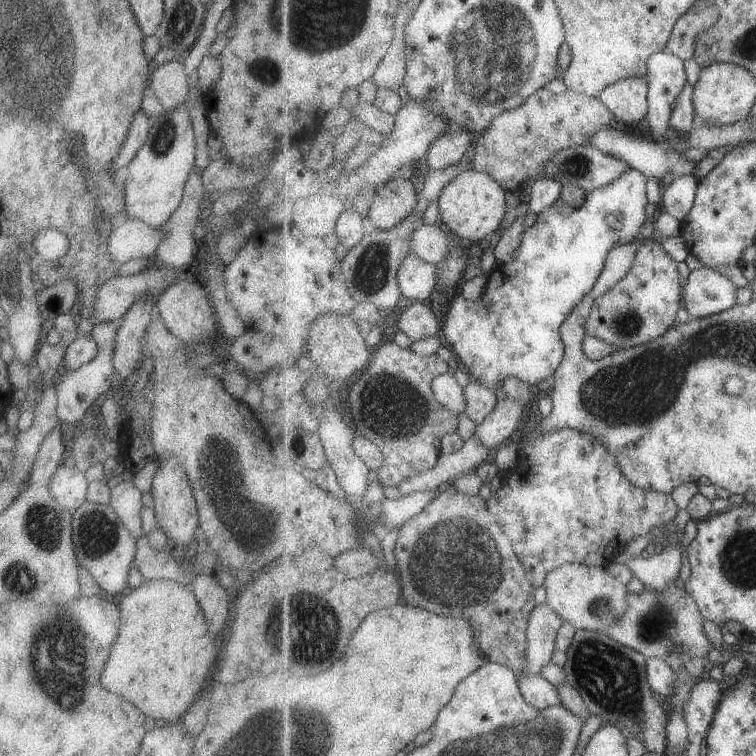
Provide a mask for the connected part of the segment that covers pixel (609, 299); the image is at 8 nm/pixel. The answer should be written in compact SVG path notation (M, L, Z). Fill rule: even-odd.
M647 238L635 254L627 277L596 298L586 323L586 335L605 340L616 351L637 347L668 333L677 324L679 308L682 308L681 278L677 262L663 250L661 242Z

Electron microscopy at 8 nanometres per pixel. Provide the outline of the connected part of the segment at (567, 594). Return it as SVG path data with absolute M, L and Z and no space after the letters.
M568 563L554 569L545 578L543 587L546 591L546 604L577 630L603 630L626 609L627 586L614 578L607 567Z

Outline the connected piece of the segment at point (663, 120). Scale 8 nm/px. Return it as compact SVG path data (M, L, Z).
M668 50L656 53L648 61L648 74L645 80L649 86L648 102L650 108L644 123L649 124L649 128L656 135L655 141L659 145L662 145L665 149L673 149L665 139L665 135L669 128L672 113L674 112L673 104L675 105L677 98L688 82L685 60L678 58Z

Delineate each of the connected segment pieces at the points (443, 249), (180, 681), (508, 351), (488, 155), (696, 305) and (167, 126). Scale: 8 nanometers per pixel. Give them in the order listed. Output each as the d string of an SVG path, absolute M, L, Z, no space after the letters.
M422 225L418 227L408 239L410 250L408 254L419 258L425 263L433 265L439 263L448 251L448 241L446 240L443 226Z
M162 578L145 579L142 584L133 590L127 590L119 598L115 600L116 605L119 606L119 634L117 634L117 640L109 652L109 658L101 670L101 676L99 676L99 682L105 690L113 692L113 694L119 694L123 700L131 702L141 714L145 714L147 718L153 718L153 720L180 720L184 713L190 708L193 703L193 698L197 694L197 690L201 688L203 680L205 680L205 674L209 670L209 658L213 662L213 652L215 652L215 646L213 646L213 636L207 632L205 628L205 620L203 620L203 614L197 605L196 599L189 587L183 587L176 584L171 580L164 580Z
M629 168L620 178L617 178L613 183L606 186L597 188L586 194L586 201L579 208L572 210L568 217L562 217L558 208L551 208L544 211L541 215L537 216L537 223L532 227L526 229L523 234L523 240L514 258L511 262L505 265L496 264L492 273L490 274L491 281L487 282L483 293L475 301L464 300L459 295L455 297L455 300L449 304L449 310L447 310L446 319L442 327L442 331L446 337L446 341L454 349L454 357L470 374L471 378L478 379L479 382L485 384L488 388L495 389L497 386L504 384L504 381L510 377L518 377L520 380L527 382L529 385L536 385L541 380L552 381L560 365L564 362L566 354L566 345L564 342L564 336L561 335L561 330L565 320L572 314L572 311L583 301L586 295L589 295L595 287L595 282L602 276L603 270L606 266L606 261L609 252L618 245L629 245L633 243L633 240L637 238L641 226L645 224L645 220L648 219L645 210L647 210L647 181L648 177L642 174L636 169Z
M540 89L523 106L505 112L492 123L492 126L489 126L486 132L479 134L474 146L472 166L475 171L489 174L489 177L499 183L505 192L515 192L523 184L527 184L531 177L542 173L546 164L557 152L576 145L585 145L589 135L602 127L609 126L615 120L613 112L598 97L589 97L572 91L557 95L549 90Z
M704 266L690 272L684 288L689 318L704 318L726 312L737 305L739 286L725 274Z
M182 103L169 113L162 112L151 120L148 136L133 159L128 161L120 209L127 219L136 219L159 229L180 204L185 182L194 168L194 136L187 110Z

